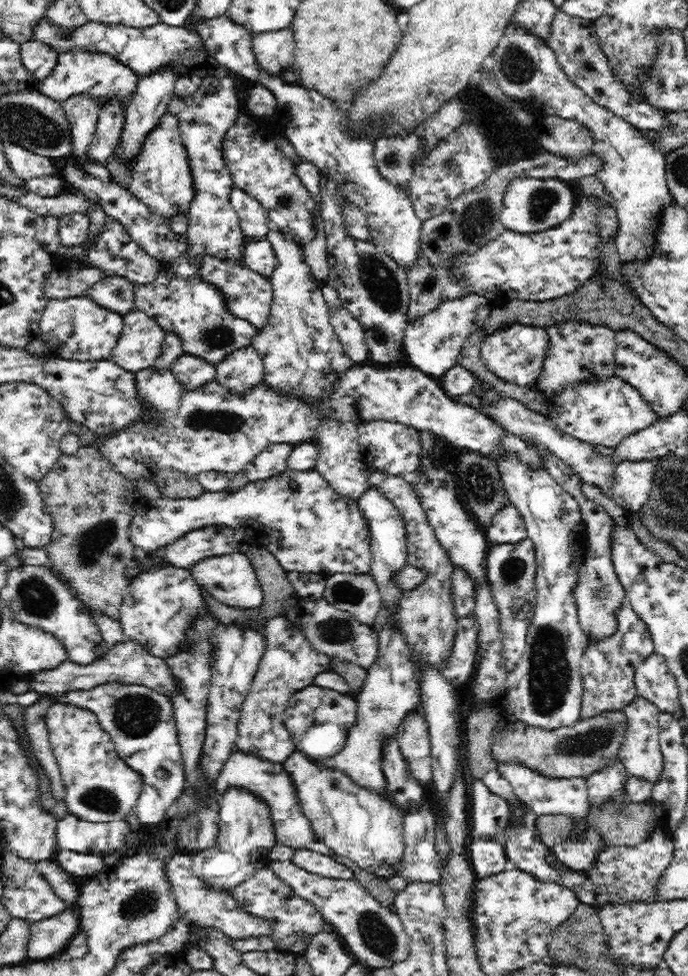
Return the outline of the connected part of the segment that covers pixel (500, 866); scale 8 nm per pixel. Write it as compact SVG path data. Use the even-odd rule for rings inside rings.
M470 837L470 863L480 878L488 878L511 867L506 849L499 842Z

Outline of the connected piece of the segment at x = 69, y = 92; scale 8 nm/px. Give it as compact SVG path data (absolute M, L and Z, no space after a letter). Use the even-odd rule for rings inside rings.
M71 49L58 55L54 70L40 80L39 92L57 101L69 99L74 95L86 94L94 99L94 102L98 102L100 106L104 106L110 99L118 99L125 110L142 77L142 74L134 72L133 69L122 64L116 56L110 56L109 53Z

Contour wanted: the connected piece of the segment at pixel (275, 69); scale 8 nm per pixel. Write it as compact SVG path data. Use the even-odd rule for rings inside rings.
M292 29L264 32L251 41L254 58L260 69L275 77L290 69L295 57L295 36Z

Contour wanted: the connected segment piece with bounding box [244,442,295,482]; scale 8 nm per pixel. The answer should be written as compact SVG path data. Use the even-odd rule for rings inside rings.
M270 444L251 460L244 470L249 482L269 479L287 469L287 460L295 444Z

